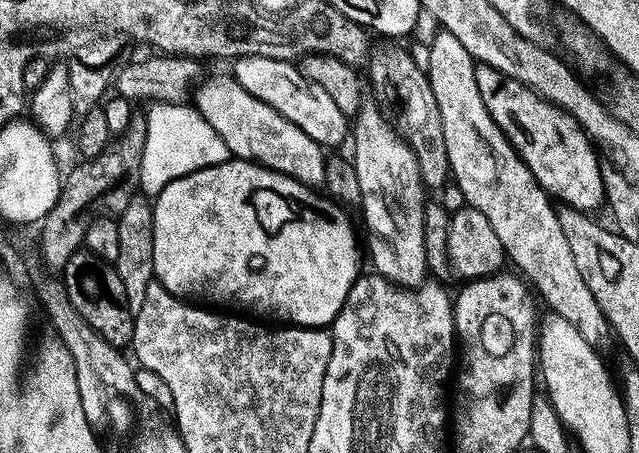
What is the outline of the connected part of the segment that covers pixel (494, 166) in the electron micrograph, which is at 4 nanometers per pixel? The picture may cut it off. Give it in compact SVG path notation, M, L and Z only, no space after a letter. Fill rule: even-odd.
M435 30L434 40L429 40L431 65L428 72L432 93L436 93L436 106L440 108L440 125L444 125L444 145L448 148L448 165L453 182L458 182L458 191L471 207L480 209L484 217L488 217L492 229L496 229L496 237L500 237L500 245L504 245L507 260L515 263L517 270L528 280L529 286L540 296L541 302L551 308L553 314L564 317L572 325L588 345L603 349L612 341L612 328L606 320L606 314L596 305L596 297L592 297L592 289L584 285L584 277L580 277L580 269L576 269L576 261L572 258L572 249L568 246L568 237L564 237L564 229L560 229L558 212L551 196L532 177L532 169L519 157L516 149L508 141L508 137L496 125L492 113L488 113L488 105L484 101L483 84L478 84L476 61L452 37L450 31Z

